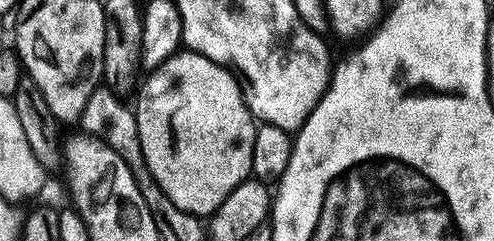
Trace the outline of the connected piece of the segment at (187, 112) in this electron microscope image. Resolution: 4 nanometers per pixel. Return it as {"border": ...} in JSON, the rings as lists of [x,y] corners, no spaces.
{"border":[[[179,50],[174,55],[169,56],[159,68],[153,69],[141,81],[140,91],[137,93],[136,111],[134,117],[138,123],[138,133],[140,134],[140,146],[144,150],[144,158],[148,162],[148,170],[152,170],[152,178],[164,190],[164,194],[174,205],[182,212],[188,212],[191,216],[199,218],[209,217],[228,198],[236,186],[240,186],[251,175],[250,167],[252,166],[252,148],[256,138],[256,121],[254,115],[250,113],[250,107],[246,105],[246,100],[242,96],[242,86],[237,76],[229,68],[221,68],[216,62],[212,62],[207,56],[201,56],[198,52],[189,50]]]}

